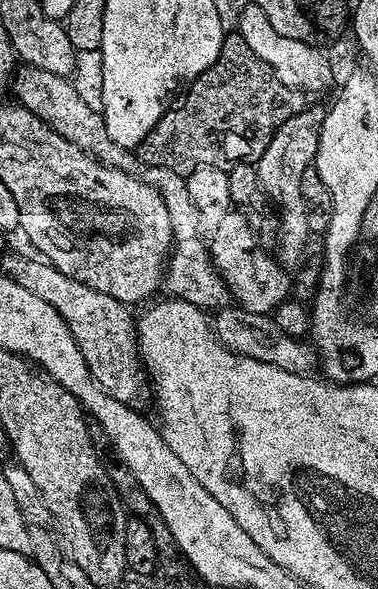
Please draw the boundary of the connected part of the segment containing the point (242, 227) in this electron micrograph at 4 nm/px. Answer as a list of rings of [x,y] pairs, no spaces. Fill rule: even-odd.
[[[233,208],[225,216],[225,220],[221,220],[221,224],[213,231],[209,238],[209,249],[211,251],[211,262],[215,265],[215,271],[219,277],[225,280],[227,287],[231,289],[232,299],[242,309],[253,312],[254,314],[271,314],[281,305],[288,301],[289,295],[293,290],[293,278],[288,271],[283,269],[282,264],[274,257],[271,258],[265,251],[259,247],[259,238],[255,235],[255,230],[251,227],[251,222],[244,211]]]

